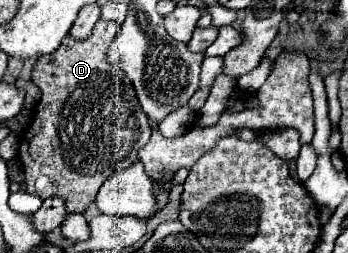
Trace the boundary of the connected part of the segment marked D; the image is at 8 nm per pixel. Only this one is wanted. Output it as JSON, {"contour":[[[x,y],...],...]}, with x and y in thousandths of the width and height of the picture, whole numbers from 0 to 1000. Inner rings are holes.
{"contour":[[[287,71],[259,150],[213,158],[190,134],[167,198],[115,221],[92,277],[92,324],[121,356],[121,387],[86,506],[55,565],[52,621],[75,696],[75,759],[109,767],[115,783],[167,767],[190,791],[195,838],[241,838],[276,783],[293,719],[328,680],[397,640],[397,593],[431,553],[431,482],[397,411],[385,340],[305,237],[305,206],[339,126],[339,95]]]}

